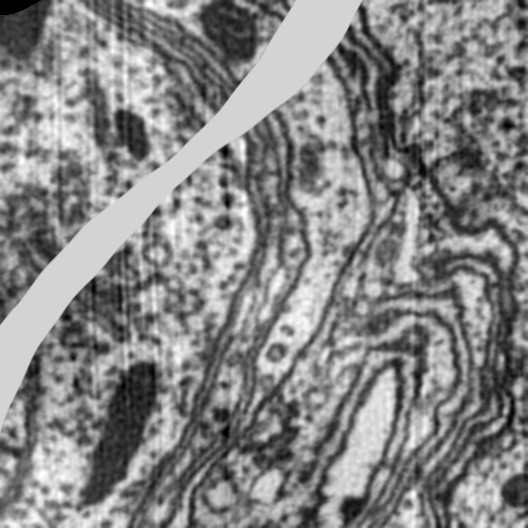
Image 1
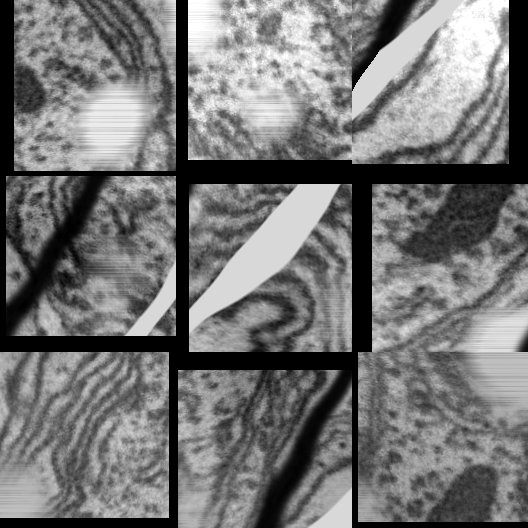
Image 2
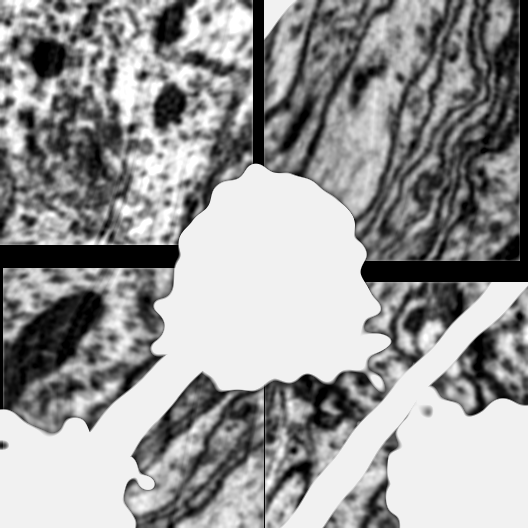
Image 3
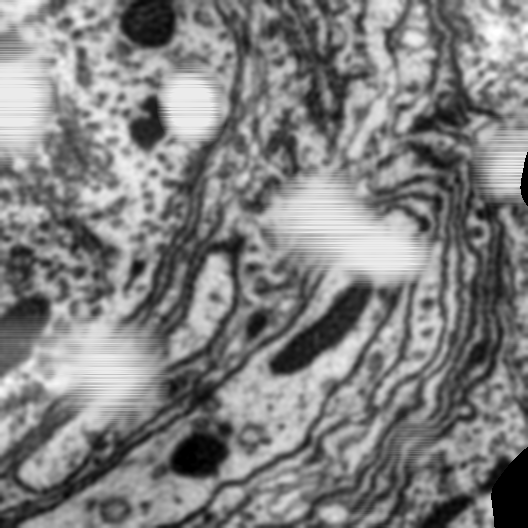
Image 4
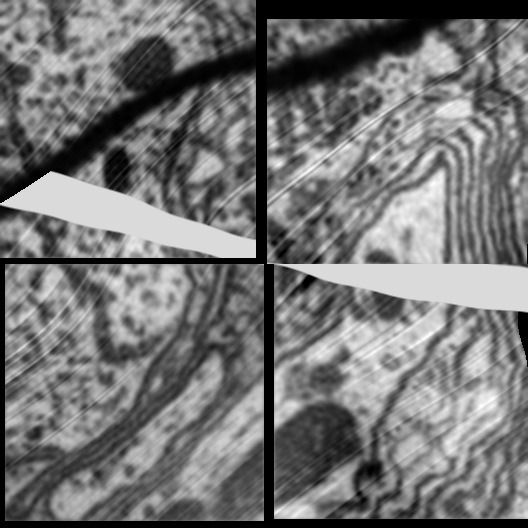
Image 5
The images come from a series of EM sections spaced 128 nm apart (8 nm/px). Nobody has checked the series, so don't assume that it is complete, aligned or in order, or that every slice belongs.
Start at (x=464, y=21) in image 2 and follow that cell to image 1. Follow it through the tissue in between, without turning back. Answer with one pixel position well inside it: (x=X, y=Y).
(x=349, y=474)

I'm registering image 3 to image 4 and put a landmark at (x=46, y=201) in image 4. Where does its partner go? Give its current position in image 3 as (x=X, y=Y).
(x=84, y=208)

